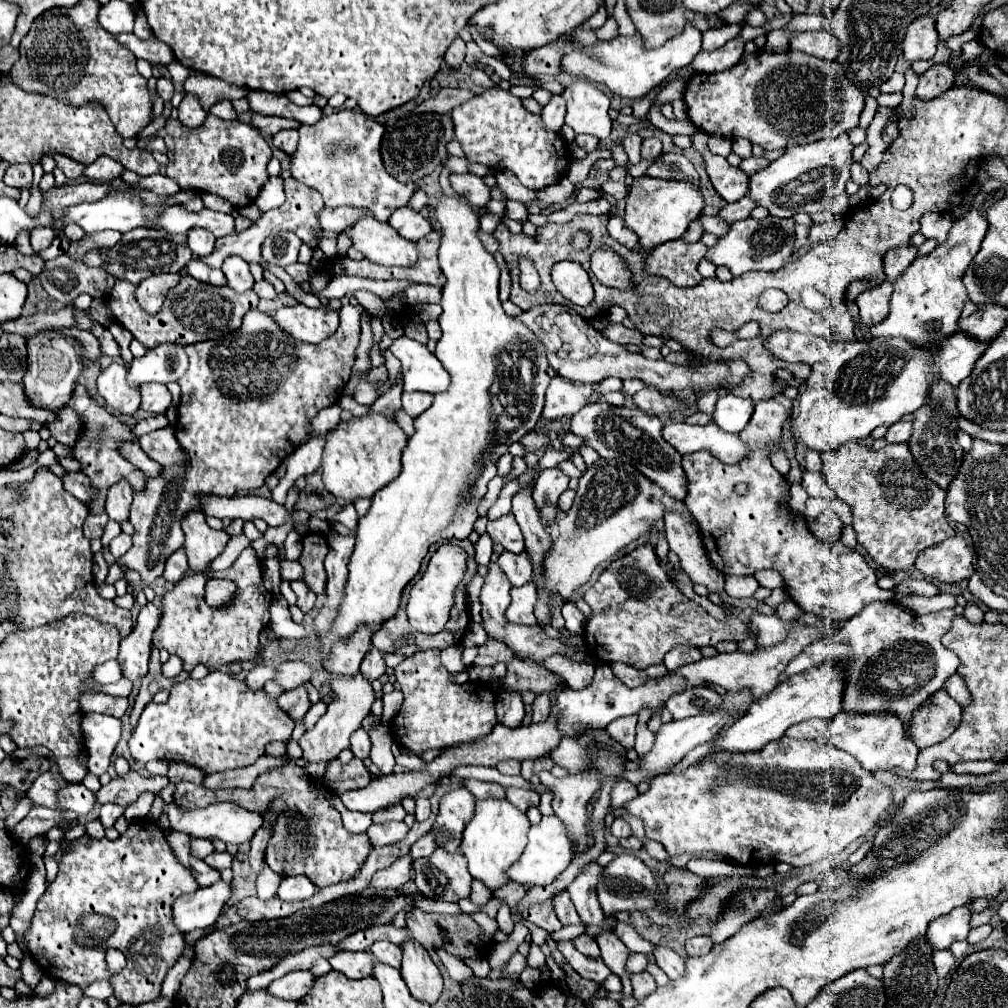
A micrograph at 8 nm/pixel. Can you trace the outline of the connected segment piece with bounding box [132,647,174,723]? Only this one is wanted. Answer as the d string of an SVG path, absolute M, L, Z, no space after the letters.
M154 647L152 649L152 655L150 655L150 671L148 675L142 679L142 687L140 687L140 693L136 697L136 703L134 703L134 709L132 709L132 723L136 723L138 715L142 713L142 709L152 701L154 693L164 689L164 687L172 687L174 685L174 679L168 679L162 675L162 663L158 659L158 649Z

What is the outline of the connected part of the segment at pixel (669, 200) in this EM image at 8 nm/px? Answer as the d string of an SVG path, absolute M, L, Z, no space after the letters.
M638 177L630 187L630 197L626 197L624 223L638 233L640 247L654 249L670 239L680 239L688 225L702 213L704 197L692 181L666 181L652 177Z

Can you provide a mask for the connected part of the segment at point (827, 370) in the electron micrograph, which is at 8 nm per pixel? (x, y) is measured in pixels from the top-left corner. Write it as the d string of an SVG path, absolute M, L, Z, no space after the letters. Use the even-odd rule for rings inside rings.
M776 331L768 339L768 349L772 349L772 355L786 361L804 361L810 363L812 373L804 385L804 391L800 395L800 415L790 421L790 431L796 443L796 449L802 451L818 451L828 453L838 447L842 447L848 441L866 441L870 433L880 425L894 425L900 421L906 413L914 413L924 403L924 391L928 391L930 381L944 379L950 381L954 387L960 385L970 375L970 369L974 367L974 361L984 353L986 345L978 345L976 341L970 341L964 333L956 333L948 341L944 341L936 353L914 349L908 341L902 339L860 339L852 343L830 343L822 337L814 337L808 333L794 333L794 331Z

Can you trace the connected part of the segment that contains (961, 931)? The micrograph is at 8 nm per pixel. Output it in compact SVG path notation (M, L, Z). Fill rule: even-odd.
M970 903L950 911L948 915L936 917L928 925L928 941L934 949L948 949L954 941L964 941L970 931Z

